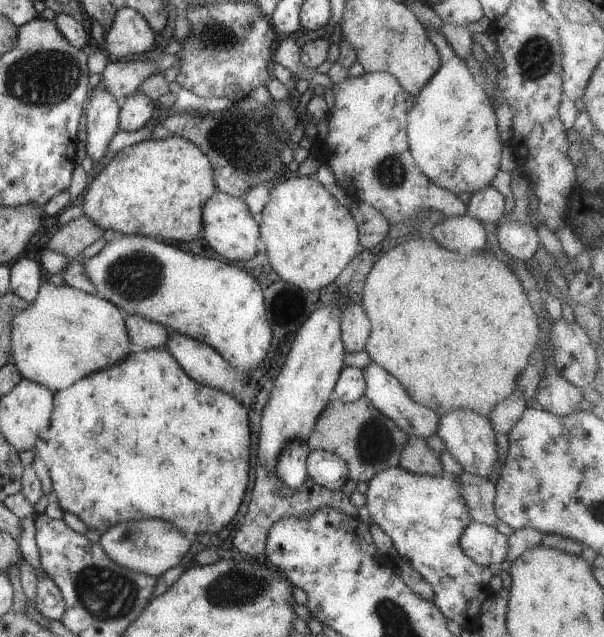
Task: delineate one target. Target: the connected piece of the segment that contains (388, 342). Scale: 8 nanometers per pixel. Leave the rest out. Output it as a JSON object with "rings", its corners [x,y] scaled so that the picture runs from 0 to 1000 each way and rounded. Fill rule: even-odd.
{"rings":[[[709,370],[682,374],[636,397],[636,402],[616,418],[616,424],[606,436],[598,482],[614,509],[613,524],[604,537],[604,549],[614,562],[614,568],[631,575],[639,584],[657,593],[692,634],[712,639],[728,653],[742,650],[752,642],[778,642],[803,655],[811,650],[821,634],[856,612],[856,597],[874,575],[877,560],[886,554],[896,534],[896,512],[891,509],[894,502],[874,469],[874,462],[868,458],[864,440],[854,435],[854,429],[834,410],[825,408],[815,392],[791,394],[773,400],[743,394]]]}

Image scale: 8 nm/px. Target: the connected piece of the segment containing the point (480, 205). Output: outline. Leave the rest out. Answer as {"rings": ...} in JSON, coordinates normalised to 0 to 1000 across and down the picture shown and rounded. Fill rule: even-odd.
{"rings":[[[813,289],[786,301],[773,322],[773,338],[795,349],[826,352],[834,341],[834,309]]]}

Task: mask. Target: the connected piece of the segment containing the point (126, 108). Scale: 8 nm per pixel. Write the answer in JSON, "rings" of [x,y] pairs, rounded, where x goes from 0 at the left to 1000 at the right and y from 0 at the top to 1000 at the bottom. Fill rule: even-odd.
{"rings":[[[233,143],[212,149],[202,157],[197,173],[197,201],[209,207],[222,207],[238,198],[248,188],[258,162]]]}

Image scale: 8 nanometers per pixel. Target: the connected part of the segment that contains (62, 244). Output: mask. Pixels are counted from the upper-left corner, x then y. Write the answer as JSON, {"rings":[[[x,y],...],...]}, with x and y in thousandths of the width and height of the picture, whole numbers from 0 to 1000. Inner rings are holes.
{"rings":[[[141,336],[99,355],[83,374],[79,391],[104,399],[111,407],[136,405],[142,386],[156,383],[174,361]]]}

